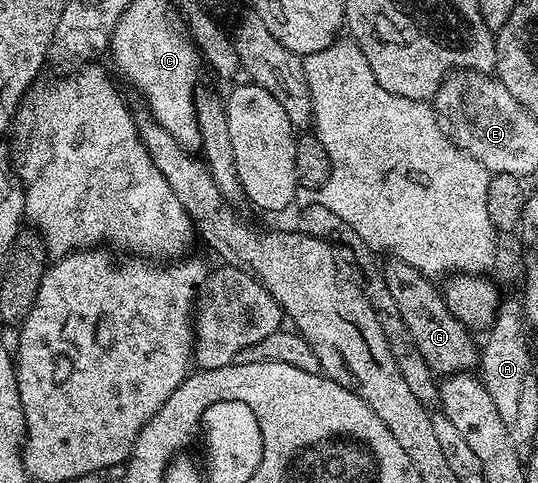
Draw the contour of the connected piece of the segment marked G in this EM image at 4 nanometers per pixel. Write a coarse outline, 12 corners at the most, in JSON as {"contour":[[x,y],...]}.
{"contour":[[388,258],[393,311],[436,376],[471,373],[480,344],[428,276]]}

